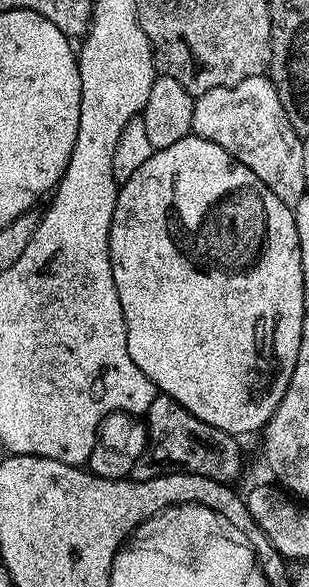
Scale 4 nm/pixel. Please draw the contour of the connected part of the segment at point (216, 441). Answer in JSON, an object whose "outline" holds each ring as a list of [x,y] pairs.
{"outline":[[[163,393],[157,394],[156,400],[150,405],[146,413],[146,426],[148,428],[147,458],[152,458],[152,463],[161,472],[188,471],[190,474],[202,474],[204,477],[213,478],[214,481],[231,484],[240,475],[240,466],[244,459],[240,456],[240,447],[237,436],[228,435],[222,429],[214,429],[214,425],[206,425],[198,417],[194,417],[178,401],[174,401]]]}

